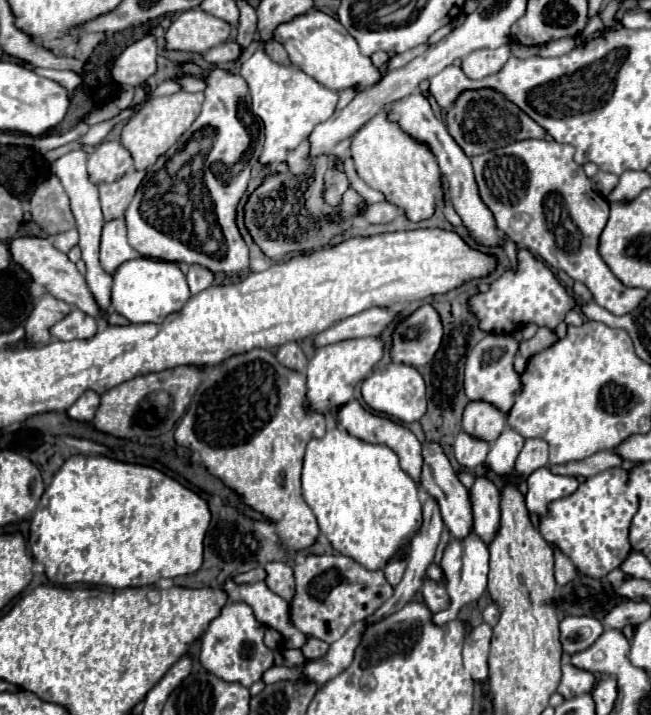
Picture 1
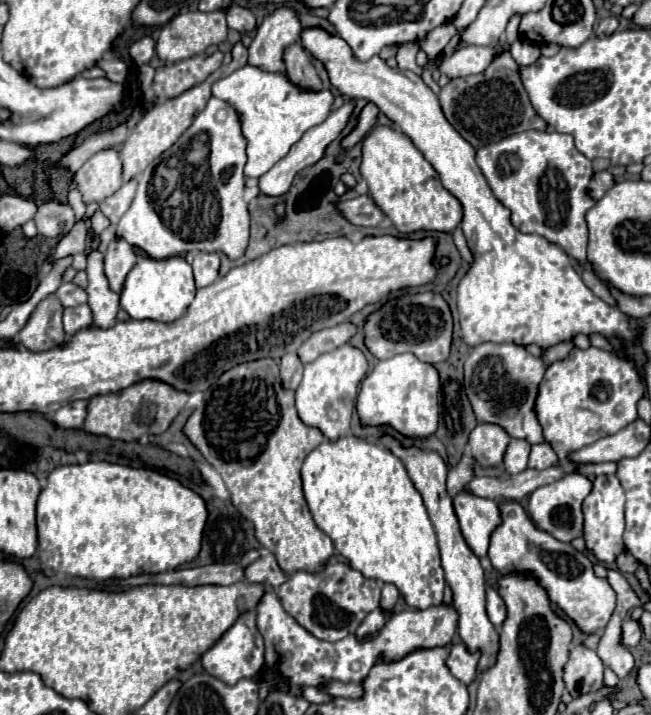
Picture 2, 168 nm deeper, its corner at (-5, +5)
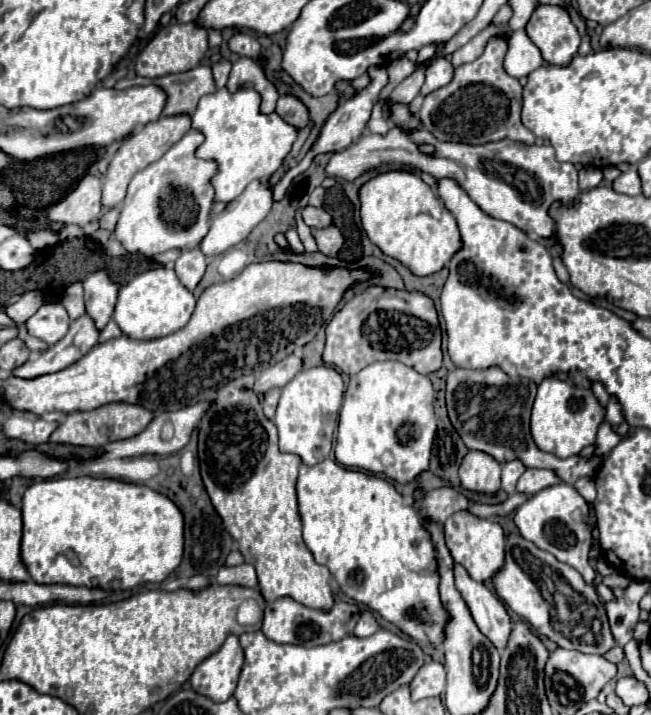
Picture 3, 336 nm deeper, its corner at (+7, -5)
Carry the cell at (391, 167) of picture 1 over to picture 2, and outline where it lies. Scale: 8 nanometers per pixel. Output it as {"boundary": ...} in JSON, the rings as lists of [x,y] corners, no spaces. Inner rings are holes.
{"boundary":[[[376,124],[366,138],[362,140],[362,178],[368,182],[370,196],[378,204],[378,208],[392,220],[392,224],[400,232],[416,232],[416,230],[436,230],[436,232],[452,232],[462,220],[460,202],[442,186],[438,172],[424,158],[424,154],[412,144],[408,136],[404,136],[396,126]]]}

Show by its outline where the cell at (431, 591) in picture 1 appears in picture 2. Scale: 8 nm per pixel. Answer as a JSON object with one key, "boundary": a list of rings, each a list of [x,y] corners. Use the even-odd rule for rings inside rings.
{"boundary":[[[344,436],[334,442],[324,440],[306,456],[302,466],[302,482],[304,496],[316,520],[316,526],[332,538],[336,550],[348,558],[352,568],[360,570],[368,578],[396,584],[404,594],[408,606],[424,610],[442,602],[446,582],[432,522],[428,518],[420,492],[408,478],[404,464],[388,448],[366,442],[358,436]]]}

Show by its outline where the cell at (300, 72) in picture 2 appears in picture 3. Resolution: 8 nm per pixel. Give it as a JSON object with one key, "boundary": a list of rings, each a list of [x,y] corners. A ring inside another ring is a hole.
{"boundary":[[[280,96],[278,98],[278,106],[276,106],[276,114],[288,122],[290,126],[294,126],[296,130],[302,130],[310,116],[308,116],[308,108],[294,96]]]}

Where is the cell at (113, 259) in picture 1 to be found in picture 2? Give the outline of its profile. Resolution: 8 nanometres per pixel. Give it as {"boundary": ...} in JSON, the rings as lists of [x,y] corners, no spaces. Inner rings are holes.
{"boundary":[[[116,236],[108,244],[108,250],[104,256],[104,274],[108,276],[110,288],[114,292],[122,290],[124,276],[132,270],[132,266],[136,264],[136,258],[138,256],[134,254],[134,248],[122,236]]]}

